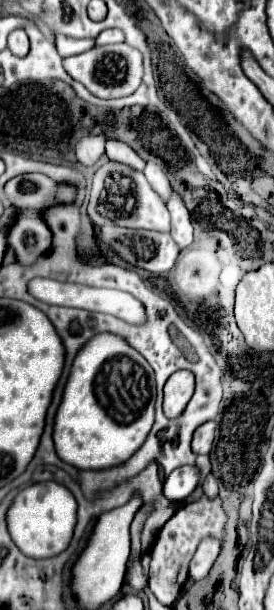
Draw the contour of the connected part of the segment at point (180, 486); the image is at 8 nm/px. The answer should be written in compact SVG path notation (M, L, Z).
M197 465L179 467L167 477L167 481L163 485L163 495L169 501L183 501L185 497L189 497L197 489L199 479L201 479L201 475L199 475Z

